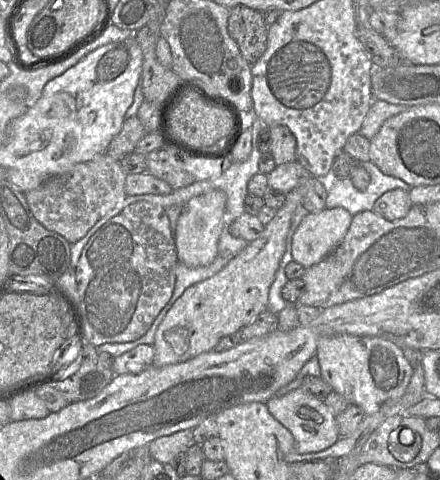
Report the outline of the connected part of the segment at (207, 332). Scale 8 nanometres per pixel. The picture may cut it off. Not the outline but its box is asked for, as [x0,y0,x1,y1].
[152,185,302,367]

